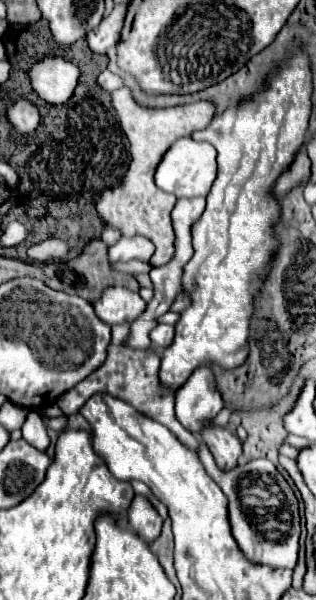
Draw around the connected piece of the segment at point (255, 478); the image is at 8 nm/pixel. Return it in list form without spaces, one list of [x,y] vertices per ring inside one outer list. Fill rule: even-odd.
[[[198,436],[198,456],[206,468],[206,472],[214,478],[214,482],[222,488],[228,498],[230,508],[230,524],[232,534],[240,546],[240,550],[256,564],[268,564],[276,568],[294,568],[298,560],[298,538],[300,538],[300,516],[298,516],[298,500],[294,490],[284,480],[284,476],[276,470],[270,460],[252,460],[244,466],[238,466],[230,472],[218,470],[208,446]]]

